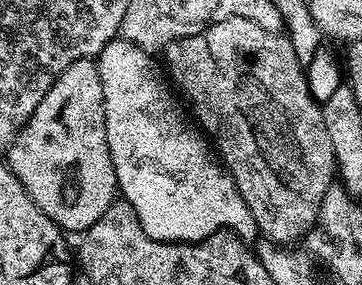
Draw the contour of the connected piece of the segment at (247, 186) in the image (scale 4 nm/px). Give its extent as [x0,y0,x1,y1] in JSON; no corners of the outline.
[163,16,337,246]

